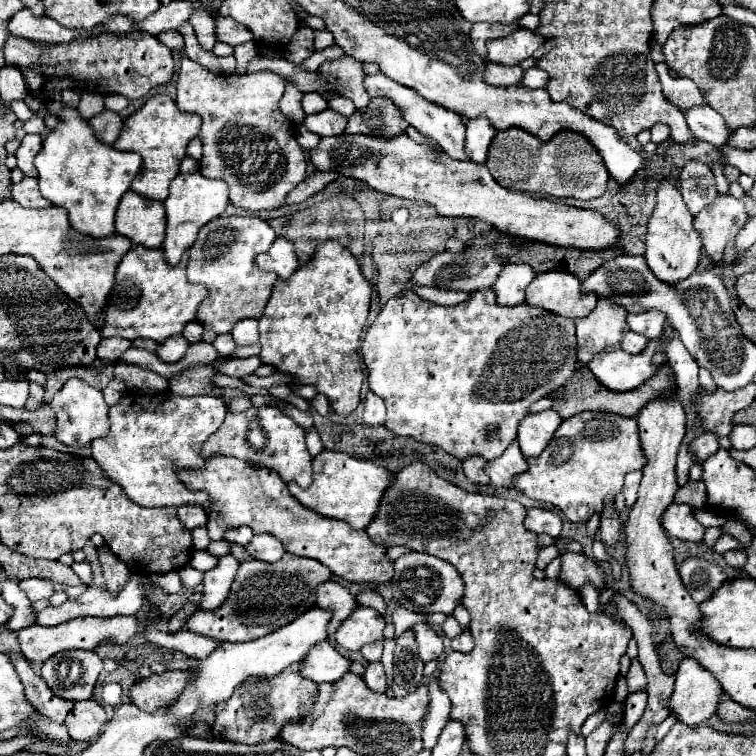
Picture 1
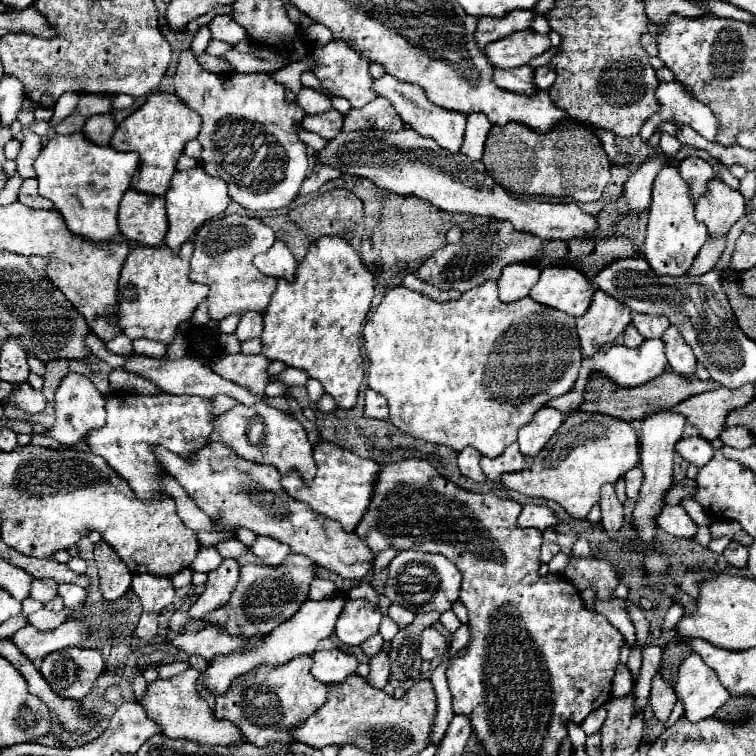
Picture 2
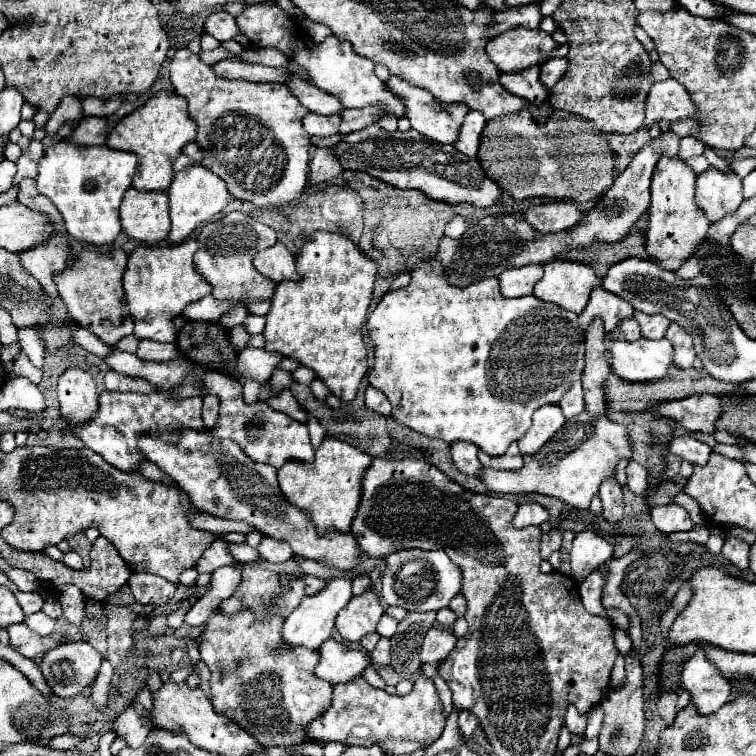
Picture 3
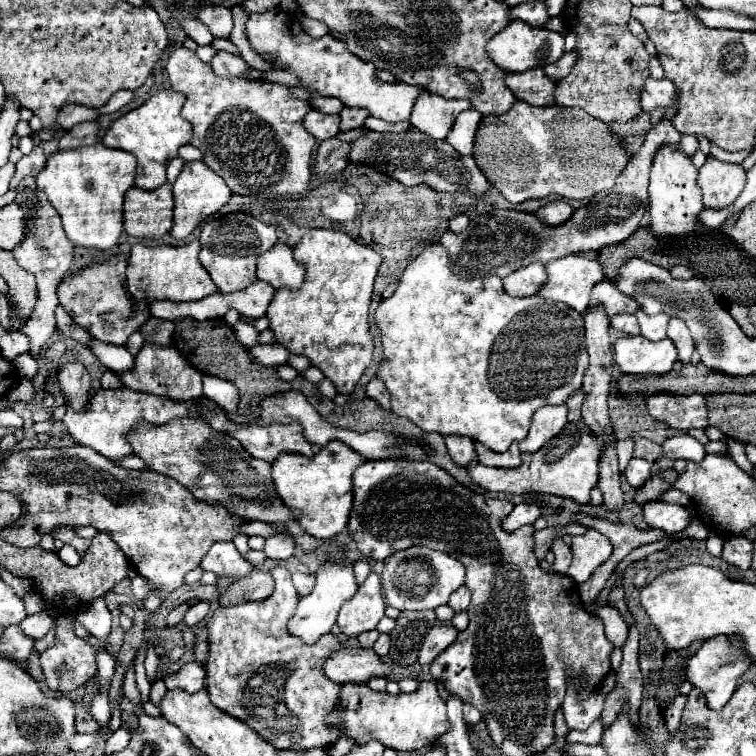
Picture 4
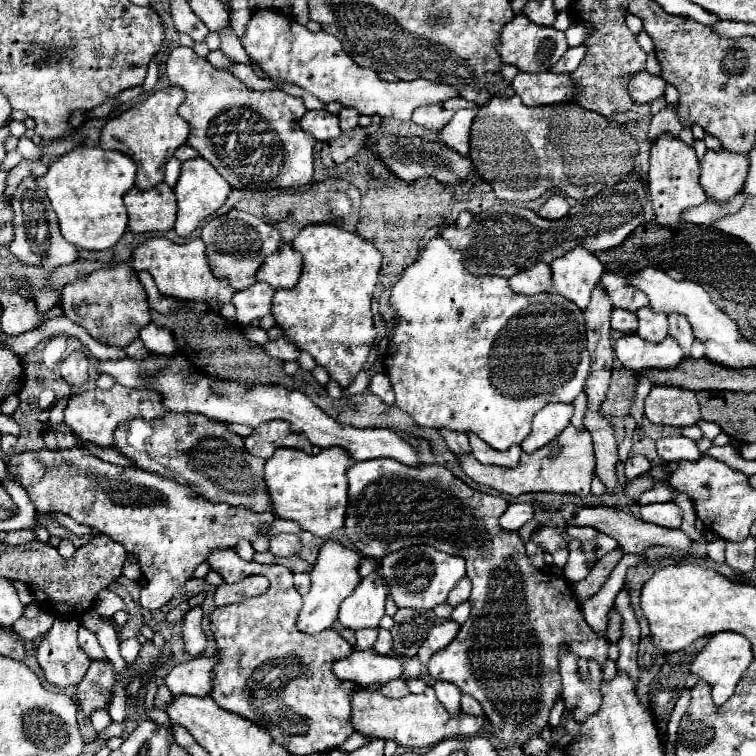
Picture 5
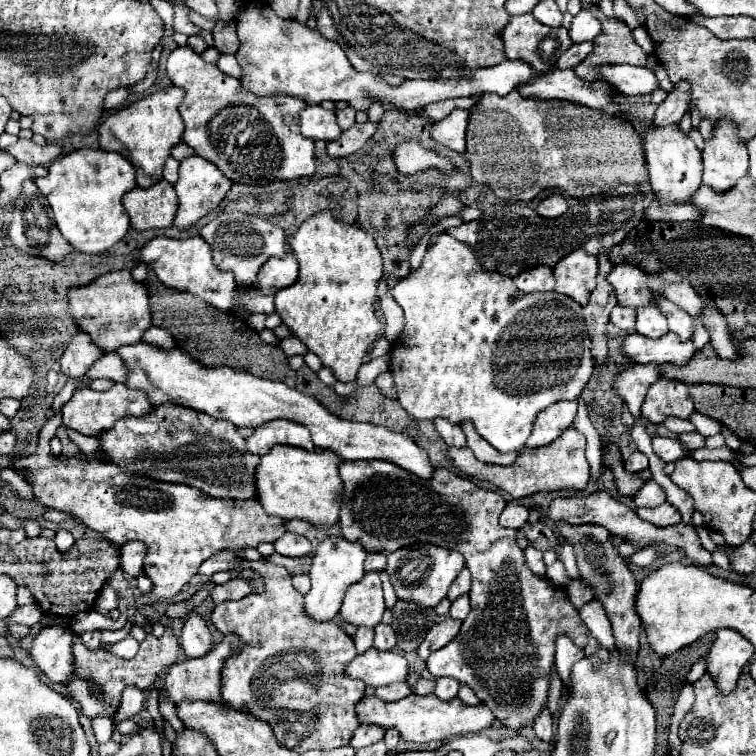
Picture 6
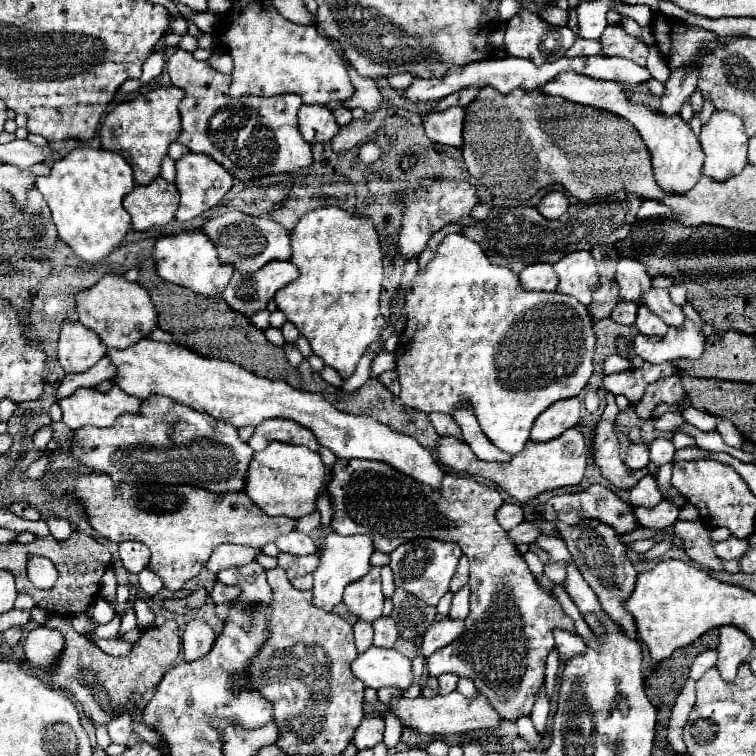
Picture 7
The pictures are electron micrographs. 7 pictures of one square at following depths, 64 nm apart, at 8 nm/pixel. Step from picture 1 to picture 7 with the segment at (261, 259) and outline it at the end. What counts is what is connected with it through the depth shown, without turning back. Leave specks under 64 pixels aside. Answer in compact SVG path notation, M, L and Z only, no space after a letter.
M282 260L268 262L252 276L242 278L236 272L232 282L224 290L224 300L232 310L250 318L258 310L264 310L274 294L292 280L296 280L298 274L300 272L292 262Z

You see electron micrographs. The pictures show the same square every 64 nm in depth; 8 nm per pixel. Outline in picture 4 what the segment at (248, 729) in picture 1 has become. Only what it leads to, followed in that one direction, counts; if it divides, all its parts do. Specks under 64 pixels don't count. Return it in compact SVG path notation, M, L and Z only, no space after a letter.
M284 568L270 570L276 580L276 590L266 602L252 602L252 604L238 604L230 608L216 608L208 618L208 656L206 656L206 680L208 680L208 694L212 704L248 724L258 736L280 750L310 750L310 748L328 748L332 742L340 738L336 728L326 728L322 720L338 708L338 694L340 684L330 682L322 674L322 664L330 656L330 650L336 650L340 642L334 634L326 634L320 638L318 644L306 646L300 638L292 638L286 632L286 624L292 618L298 594L292 586L292 574Z

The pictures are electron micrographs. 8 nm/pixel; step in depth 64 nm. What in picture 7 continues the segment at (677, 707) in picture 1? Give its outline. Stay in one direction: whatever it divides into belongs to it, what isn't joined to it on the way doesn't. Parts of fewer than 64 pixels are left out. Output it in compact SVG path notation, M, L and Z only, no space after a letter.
M722 626L718 640L720 640L720 644L716 648L716 652L718 652L716 668L718 668L720 676L722 676L722 680L732 682L736 678L738 666L748 660L754 644L736 626Z

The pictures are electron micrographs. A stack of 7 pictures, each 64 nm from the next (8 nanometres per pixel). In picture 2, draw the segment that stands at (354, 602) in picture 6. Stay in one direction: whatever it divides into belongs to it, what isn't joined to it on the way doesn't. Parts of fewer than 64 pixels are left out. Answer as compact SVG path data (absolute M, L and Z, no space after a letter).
M348 600L336 622L336 636L346 646L360 646L370 636L378 634L382 622L380 608L366 600Z

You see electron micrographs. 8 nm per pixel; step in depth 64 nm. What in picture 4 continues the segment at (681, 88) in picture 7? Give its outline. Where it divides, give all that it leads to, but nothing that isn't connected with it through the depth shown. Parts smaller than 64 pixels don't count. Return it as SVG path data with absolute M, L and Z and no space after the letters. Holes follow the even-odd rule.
M660 120L656 126L650 128L640 150L630 158L624 172L616 178L614 188L610 192L596 194L586 208L576 210L566 224L560 224L556 228L540 224L538 218L534 218L534 214L516 210L494 210L490 214L474 218L462 234L444 232L440 244L448 252L450 268L454 268L454 274L458 274L460 278L482 278L490 274L504 278L510 272L524 268L532 262L546 264L566 254L600 250L604 246L624 242L640 226L640 220L648 208L648 176L656 150L662 144L678 146L678 142L680 134L678 130L674 130L672 122ZM546 246L552 246L552 254L544 254L546 250L538 254L538 250Z

